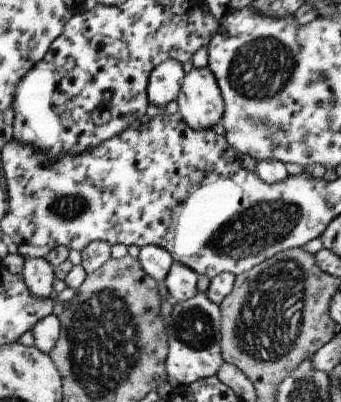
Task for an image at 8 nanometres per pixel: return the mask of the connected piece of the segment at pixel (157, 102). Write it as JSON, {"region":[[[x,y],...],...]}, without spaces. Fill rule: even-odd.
{"region":[[[168,59],[160,63],[150,73],[147,86],[149,103],[155,107],[165,108],[175,101],[184,84],[185,71],[181,62]]]}

